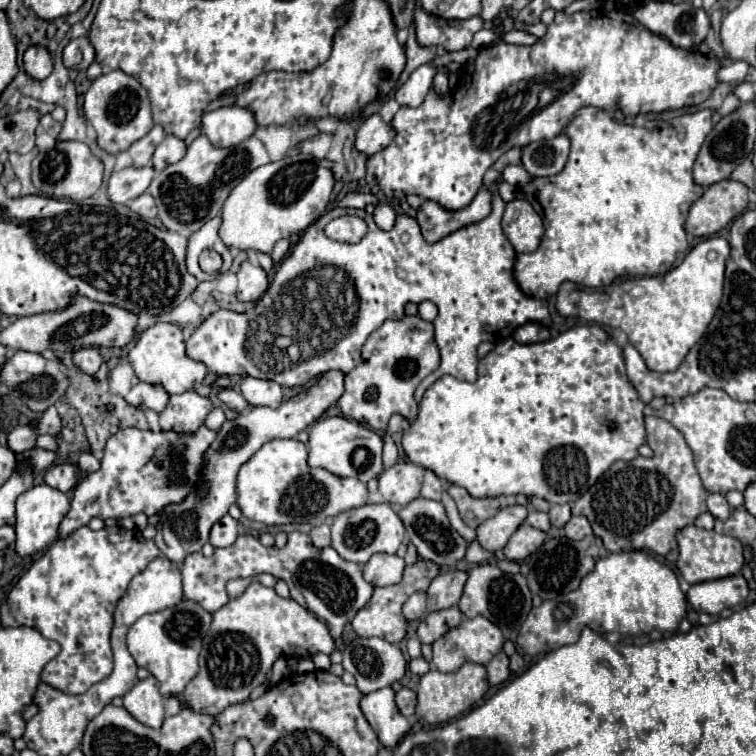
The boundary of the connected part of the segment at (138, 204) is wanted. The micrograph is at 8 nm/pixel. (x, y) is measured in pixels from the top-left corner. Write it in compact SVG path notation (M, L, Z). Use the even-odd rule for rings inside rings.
M146 191L146 193L142 193L140 197L136 197L136 199L132 199L130 203L128 203L128 207L134 211L134 213L138 213L142 219L150 219L150 217L156 217L158 213L156 213L156 203L152 201L152 195Z

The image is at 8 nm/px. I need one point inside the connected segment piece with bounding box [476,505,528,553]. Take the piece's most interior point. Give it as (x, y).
(493, 534)

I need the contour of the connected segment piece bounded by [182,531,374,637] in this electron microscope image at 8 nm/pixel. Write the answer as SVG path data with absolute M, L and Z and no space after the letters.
M298 531L288 533L286 547L264 547L256 535L244 533L230 547L214 549L214 555L204 557L200 551L192 553L182 563L184 599L196 601L208 613L218 611L228 603L226 583L230 579L246 579L258 573L272 573L276 579L288 583L292 599L304 605L318 619L324 619L332 637L340 637L344 625L352 621L358 609L362 609L372 597L372 585L364 581L362 567L352 561L344 561L332 547L318 549L310 537Z

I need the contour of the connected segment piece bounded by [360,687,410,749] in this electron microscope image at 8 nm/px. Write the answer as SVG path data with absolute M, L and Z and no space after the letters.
M384 687L372 693L362 695L360 709L366 715L368 723L380 737L380 743L392 749L410 729L408 719L396 707L396 691L392 687Z

